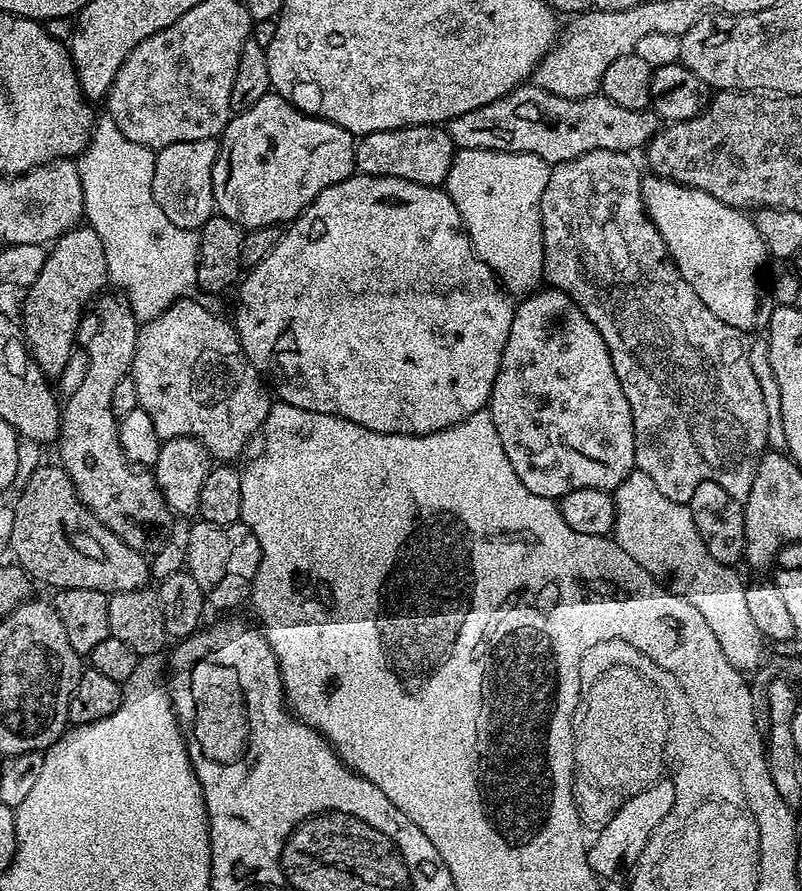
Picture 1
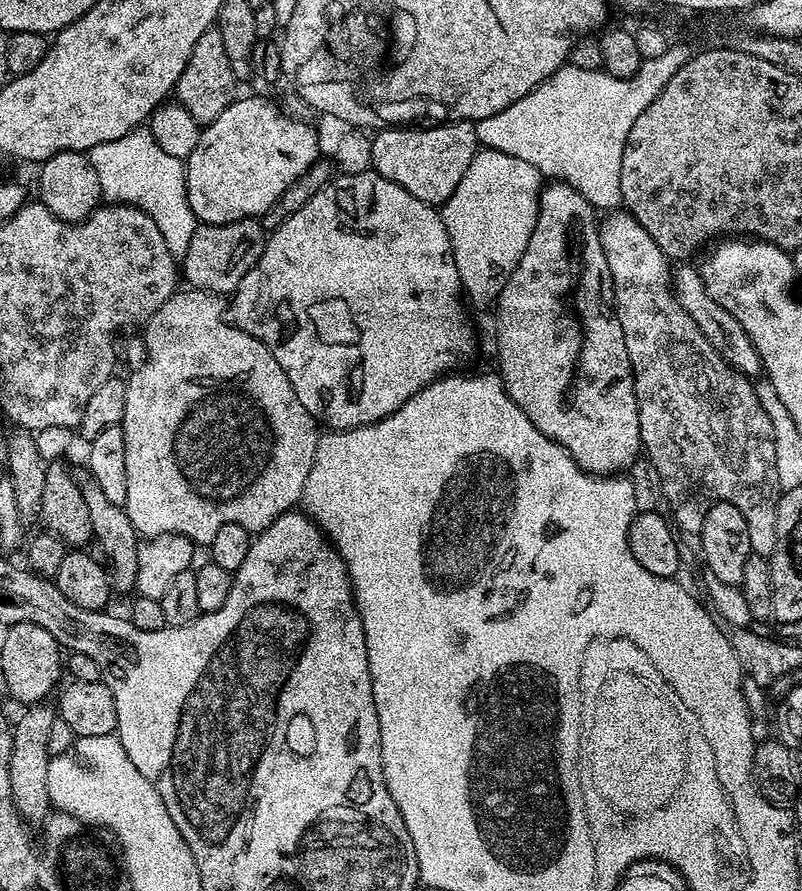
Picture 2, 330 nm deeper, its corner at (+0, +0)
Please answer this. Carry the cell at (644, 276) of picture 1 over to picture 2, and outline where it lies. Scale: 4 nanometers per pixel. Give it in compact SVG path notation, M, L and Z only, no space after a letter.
M612 210L605 216L608 217L605 220L603 217L599 221L598 227L600 229L602 250L606 254L606 262L608 263L607 279L610 284L612 280L610 296L611 299L612 296L616 299L614 311L618 322L622 326L622 334L626 338L626 354L630 354L630 362L632 363L634 390L636 391L636 401L638 402L640 443L646 456L648 452L649 461L647 463L657 471L660 479L659 495L669 503L672 511L672 520L681 533L684 531L699 534L702 530L702 522L706 518L706 510L710 510L710 506L717 504L720 500L725 500L734 506L738 506L738 510L742 510L742 518L746 518L746 526L750 530L750 546L753 553L758 556L771 557L774 546L778 546L778 502L782 495L782 489L778 482L776 455L774 454L774 426L770 426L770 418L766 418L766 410L762 410L761 393L759 391L756 392L755 386L752 385L755 383L749 377L744 376L739 370L733 368L721 356L720 351L708 341L706 334L700 332L694 322L694 318L690 318L690 314L686 314L686 310L682 310L682 306L677 302L675 294L672 293L670 261L668 257L662 254L658 242L654 242L654 238L650 238L650 234L646 234L644 227L627 210Z

